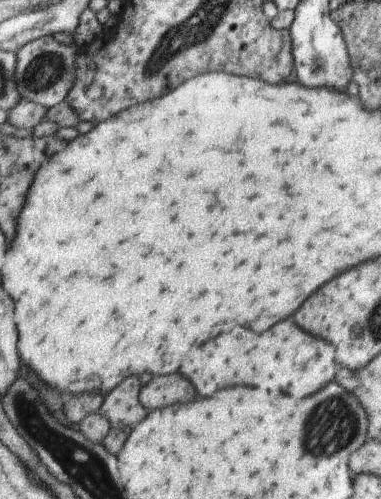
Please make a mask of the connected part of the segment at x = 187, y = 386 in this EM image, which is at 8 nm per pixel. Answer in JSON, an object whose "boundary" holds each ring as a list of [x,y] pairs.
{"boundary":[[[175,373],[169,377],[155,377],[151,383],[146,383],[142,389],[140,400],[149,410],[169,407],[175,403],[187,403],[197,397],[195,387],[189,379]]]}

